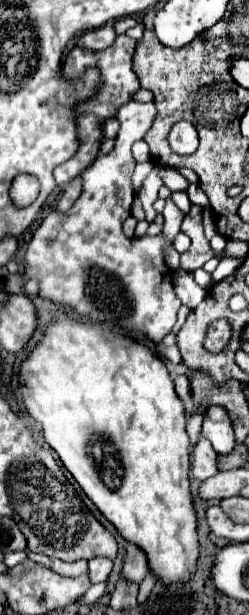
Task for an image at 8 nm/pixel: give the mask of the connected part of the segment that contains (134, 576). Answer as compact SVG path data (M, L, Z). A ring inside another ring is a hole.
M127 545L127 555L125 555L125 563L121 569L121 579L129 579L131 583L141 583L147 575L147 557L145 553L135 547L135 545Z

